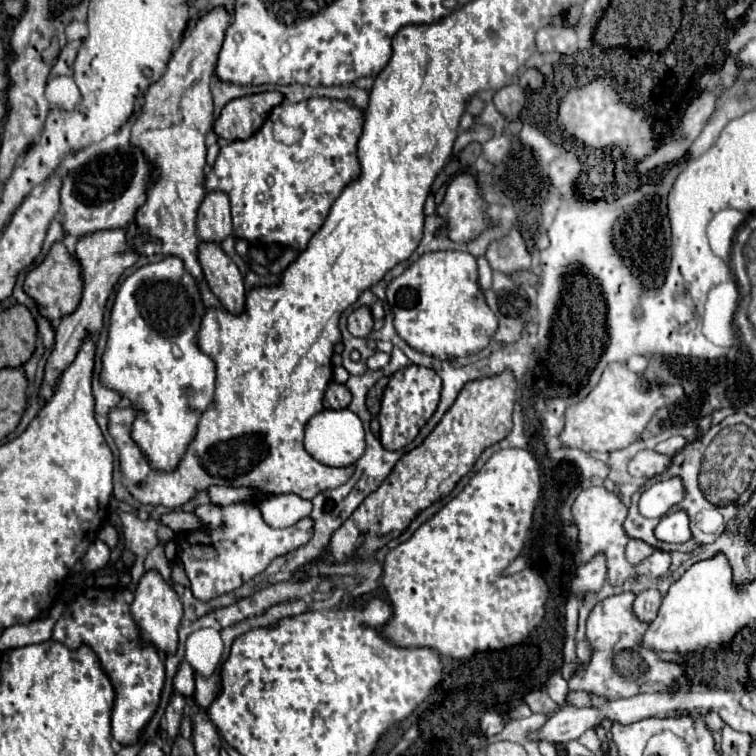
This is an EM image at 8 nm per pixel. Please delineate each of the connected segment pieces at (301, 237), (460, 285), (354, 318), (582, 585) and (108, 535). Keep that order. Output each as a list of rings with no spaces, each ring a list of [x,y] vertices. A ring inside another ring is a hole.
[[[308,98],[298,104],[280,104],[272,110],[272,116],[264,122],[264,126],[252,138],[222,144],[220,154],[216,162],[212,164],[210,174],[204,176],[204,190],[206,192],[220,190],[228,194],[236,238],[244,238],[252,246],[280,244],[280,246],[302,252],[308,240],[324,224],[328,210],[334,204],[334,200],[340,196],[340,192],[360,176],[356,144],[362,134],[362,124],[364,124],[362,110],[356,108],[348,100]],[[276,118],[280,118],[286,126],[300,126],[304,130],[302,140],[290,146],[276,142],[274,132],[272,132],[272,124]]]
[[[428,252],[420,256],[402,276],[394,278],[386,290],[388,304],[394,312],[394,328],[398,336],[410,344],[410,348],[434,356],[444,362],[454,362],[458,356],[474,356],[484,350],[494,332],[498,330],[498,318],[488,308],[484,294],[478,286],[478,264],[468,252]]]
[[[360,306],[348,316],[348,332],[352,336],[366,338],[372,332],[372,326],[374,326],[374,320],[372,320],[370,306]]]
[[[596,556],[586,566],[580,566],[576,572],[576,580],[572,580],[572,594],[584,596],[588,592],[598,592],[606,580],[606,560],[604,556]]]
[[[106,524],[106,526],[98,532],[98,538],[100,538],[102,542],[106,542],[106,546],[110,546],[110,548],[114,548],[114,546],[118,544],[118,532],[116,532],[110,524]]]

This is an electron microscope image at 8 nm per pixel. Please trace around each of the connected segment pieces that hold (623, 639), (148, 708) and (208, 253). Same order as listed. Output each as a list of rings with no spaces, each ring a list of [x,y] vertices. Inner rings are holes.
[[[624,592],[610,596],[592,608],[586,622],[586,638],[594,648],[594,656],[588,664],[582,666],[582,670],[576,676],[572,676],[572,680],[568,682],[570,690],[584,690],[592,694],[602,694],[608,700],[618,700],[636,696],[640,692],[662,692],[662,690],[674,692],[676,684],[680,684],[680,690],[690,688],[688,680],[684,678],[682,666],[674,662],[664,662],[656,656],[656,652],[640,646],[640,638],[648,628],[648,624],[640,622],[634,616],[632,602],[634,594]]]
[[[118,588],[118,600],[110,590],[90,590],[76,598],[76,602],[60,616],[52,630],[52,640],[66,644],[70,650],[86,644],[98,654],[100,664],[110,676],[116,692],[112,710],[112,736],[120,746],[138,742],[142,730],[158,708],[164,688],[164,664],[158,658],[158,652],[142,646],[140,630],[130,616],[132,600],[134,596],[128,588]]]
[[[200,244],[198,252],[206,282],[212,294],[222,302],[222,308],[230,314],[242,314],[246,302],[244,280],[238,266],[218,244]]]

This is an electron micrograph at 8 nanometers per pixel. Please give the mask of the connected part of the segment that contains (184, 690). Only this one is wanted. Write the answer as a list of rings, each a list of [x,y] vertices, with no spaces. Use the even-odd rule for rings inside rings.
[[[186,662],[180,664],[180,670],[174,678],[174,690],[178,694],[182,694],[184,698],[190,698],[194,694],[194,674],[192,674],[192,668]]]

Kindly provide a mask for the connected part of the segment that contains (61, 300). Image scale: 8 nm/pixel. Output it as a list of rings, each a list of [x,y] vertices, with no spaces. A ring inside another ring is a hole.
[[[56,242],[44,262],[28,272],[24,280],[24,292],[38,302],[40,314],[48,320],[56,320],[74,312],[74,308],[78,308],[78,300],[82,298],[82,276],[78,276],[78,264],[74,264],[74,254],[70,254],[68,250],[64,252],[64,244]]]

